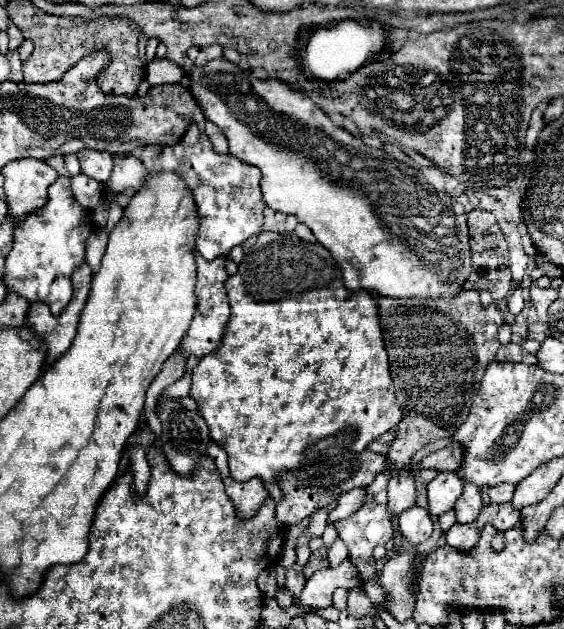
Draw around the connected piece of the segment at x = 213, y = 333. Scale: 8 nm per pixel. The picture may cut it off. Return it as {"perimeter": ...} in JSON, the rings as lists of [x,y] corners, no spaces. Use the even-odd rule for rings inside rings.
{"perimeter":[[[194,251],[194,257],[196,257],[196,271],[198,271],[198,277],[196,277],[196,313],[194,313],[190,329],[186,331],[186,335],[180,343],[180,349],[186,353],[186,357],[202,359],[202,357],[214,353],[224,339],[226,325],[230,319],[230,303],[226,297],[226,281],[230,275],[226,271],[226,261],[228,261],[226,255],[220,255],[214,261],[206,261],[198,251]]]}

